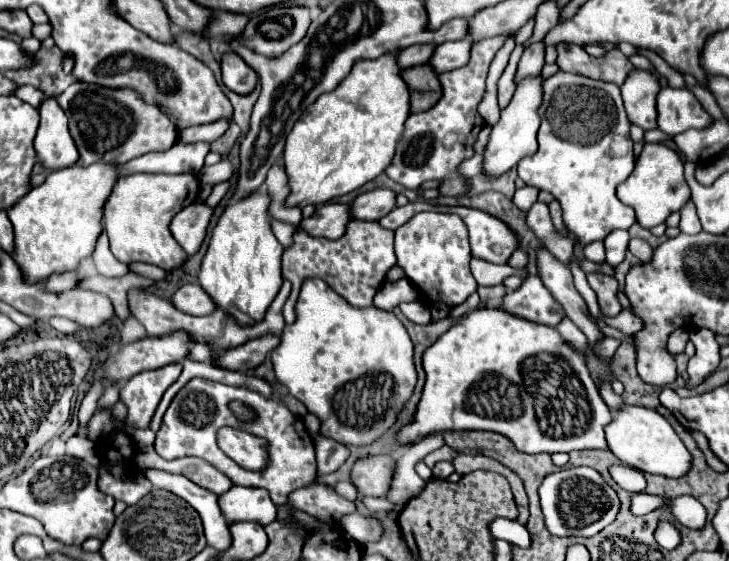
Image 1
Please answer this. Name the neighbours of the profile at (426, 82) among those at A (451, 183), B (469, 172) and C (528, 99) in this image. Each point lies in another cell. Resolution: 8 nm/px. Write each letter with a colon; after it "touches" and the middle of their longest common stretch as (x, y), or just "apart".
A: touches (437, 100)
B: apart
C: apart

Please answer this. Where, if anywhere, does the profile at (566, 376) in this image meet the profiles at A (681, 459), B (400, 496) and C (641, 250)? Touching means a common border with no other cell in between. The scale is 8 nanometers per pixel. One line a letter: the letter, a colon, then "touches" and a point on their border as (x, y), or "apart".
A: touches (604, 431)
B: touches (424, 436)
C: apart

